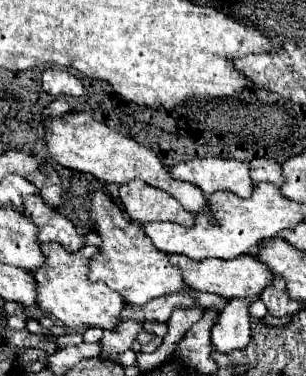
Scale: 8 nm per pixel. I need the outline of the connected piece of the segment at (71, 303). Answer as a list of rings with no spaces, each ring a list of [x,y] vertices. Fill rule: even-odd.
[[[42,244],[42,252],[46,252],[48,258],[46,268],[38,268],[38,272],[32,272],[38,282],[38,306],[42,310],[74,330],[102,328],[112,332],[122,324],[120,314],[126,306],[126,300],[122,300],[118,292],[112,292],[102,280],[92,282],[88,278],[90,260],[98,254],[96,246],[84,246],[76,254],[70,254],[64,248],[58,248],[58,244]]]

